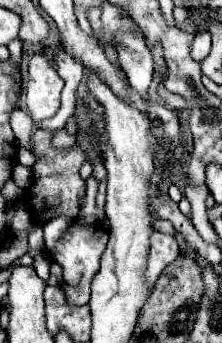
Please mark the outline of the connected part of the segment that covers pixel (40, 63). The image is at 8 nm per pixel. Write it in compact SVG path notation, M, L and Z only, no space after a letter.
M35 53L29 59L29 81L25 89L25 105L35 123L49 119L59 109L63 79L45 55Z

